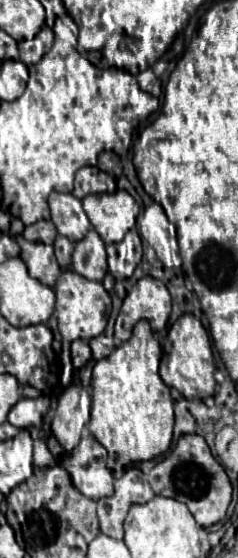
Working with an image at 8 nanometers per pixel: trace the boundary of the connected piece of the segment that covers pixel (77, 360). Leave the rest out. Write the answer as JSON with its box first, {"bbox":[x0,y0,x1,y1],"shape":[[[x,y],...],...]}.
{"bbox":[72,339,90,369],"shape":[[[78,339],[76,343],[72,343],[72,365],[76,367],[76,369],[80,369],[80,367],[84,367],[86,365],[86,361],[90,359],[90,347],[82,341],[82,339]]]}

